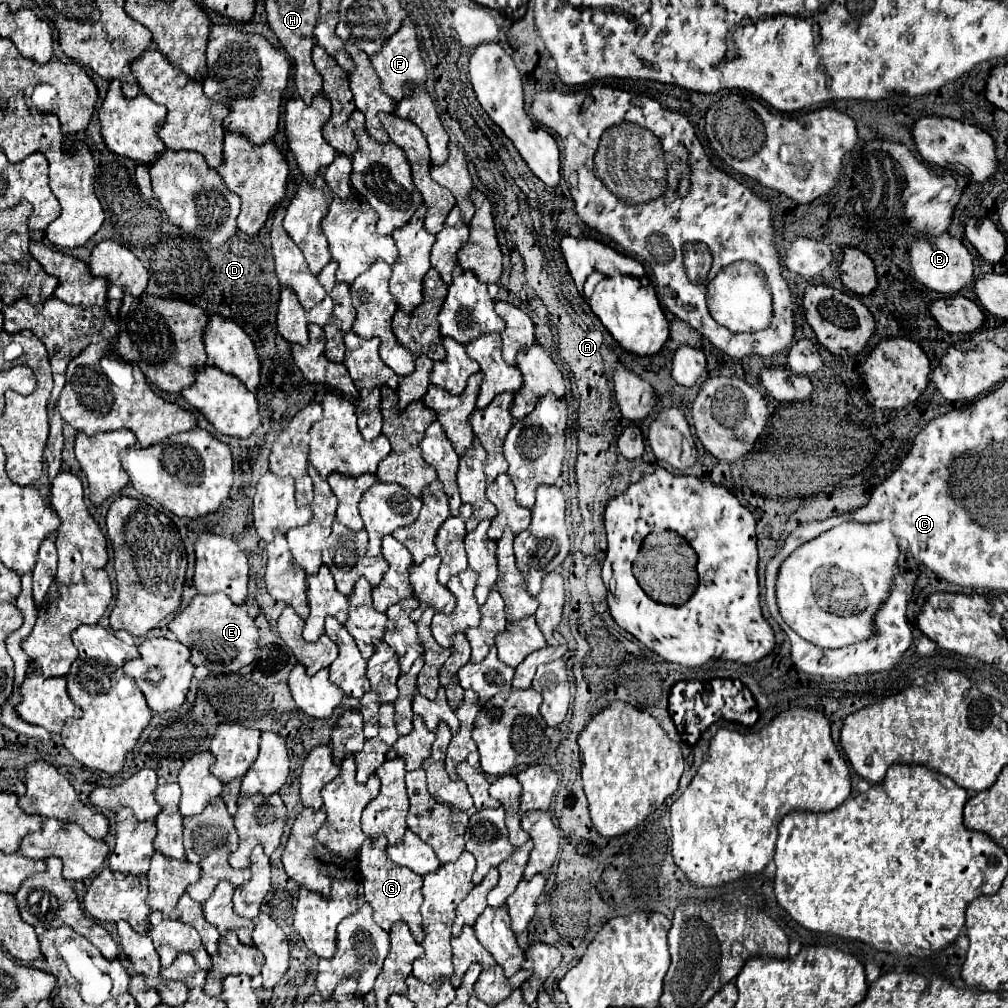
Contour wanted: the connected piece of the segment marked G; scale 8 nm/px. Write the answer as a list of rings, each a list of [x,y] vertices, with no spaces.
[[[377,835],[377,837],[367,837],[359,855],[359,873],[363,881],[363,891],[365,891],[365,901],[373,907],[373,919],[379,923],[385,931],[391,931],[391,925],[395,921],[403,921],[409,925],[411,935],[415,937],[417,943],[423,943],[425,933],[421,927],[421,915],[419,915],[419,905],[423,901],[423,877],[413,873],[407,867],[401,867],[397,863],[391,863],[387,859],[387,837]]]

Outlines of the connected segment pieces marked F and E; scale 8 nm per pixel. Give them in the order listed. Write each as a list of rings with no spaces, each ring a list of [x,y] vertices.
[[[407,19],[401,29],[389,37],[385,43],[383,43],[383,49],[379,55],[373,55],[371,57],[371,63],[381,79],[381,85],[383,85],[383,91],[399,101],[403,99],[403,89],[405,87],[415,87],[415,85],[423,85],[425,79],[427,79],[427,73],[425,73],[425,63],[421,59],[421,51],[419,51],[419,41],[417,41],[417,33],[415,33],[415,25],[411,19]]]
[[[223,593],[213,595],[197,595],[185,611],[181,611],[171,623],[169,629],[175,637],[189,647],[191,663],[195,667],[205,665],[209,671],[215,673],[231,673],[245,665],[249,665],[257,655],[257,641],[259,633],[253,619],[247,615],[245,607],[233,605],[231,599]]]

